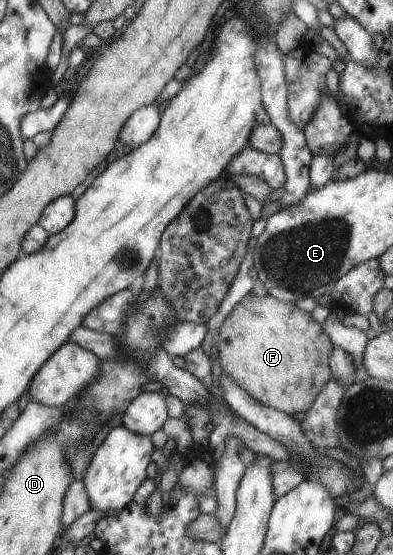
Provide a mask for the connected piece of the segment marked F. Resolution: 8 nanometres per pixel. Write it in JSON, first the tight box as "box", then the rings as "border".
{"box":[214,295,331,415],"border":[[[271,295],[243,296],[214,335],[219,365],[257,402],[294,415],[306,413],[330,379],[331,338],[310,313]]]}

